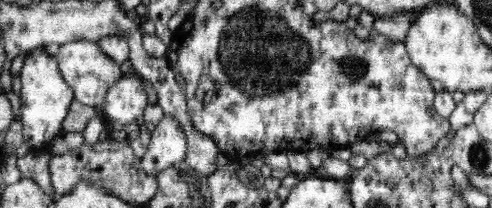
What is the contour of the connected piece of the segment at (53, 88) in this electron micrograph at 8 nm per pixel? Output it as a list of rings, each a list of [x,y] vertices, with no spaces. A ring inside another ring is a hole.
[[[43,48],[31,50],[26,54],[24,66],[19,74],[22,84],[19,99],[23,141],[29,145],[32,153],[46,153],[50,149],[51,139],[64,130],[62,123],[75,99],[73,91],[68,87],[68,83],[64,82],[55,56],[46,53]]]

